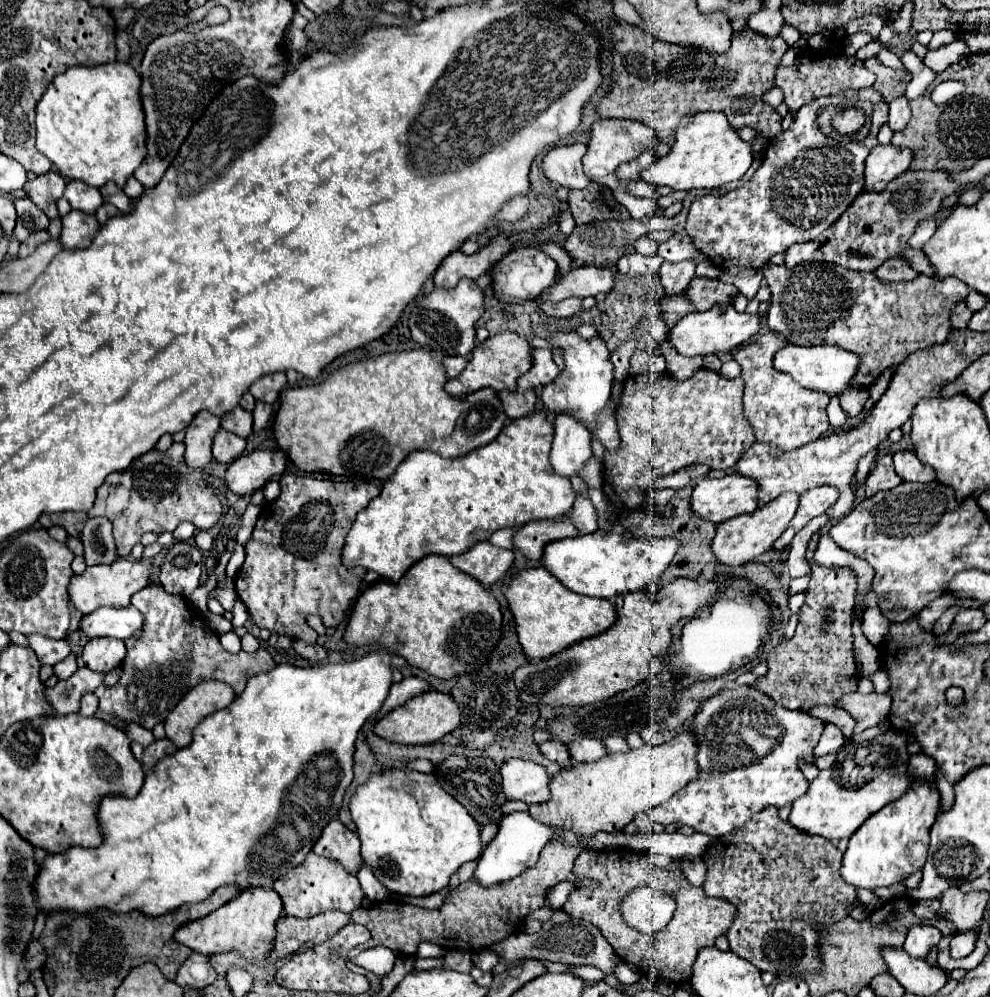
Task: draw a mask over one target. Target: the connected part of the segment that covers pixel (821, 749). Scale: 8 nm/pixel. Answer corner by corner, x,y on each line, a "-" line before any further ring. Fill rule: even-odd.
826,724
822,736
820,736
820,742
816,746
816,756
824,756
828,752
838,752
844,744
844,738
840,734
840,730
834,730
832,724

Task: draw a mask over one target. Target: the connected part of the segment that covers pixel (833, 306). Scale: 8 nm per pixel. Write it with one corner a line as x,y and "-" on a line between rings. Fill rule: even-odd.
766,264
764,278
772,290
770,310
768,310
768,326
770,330
782,334
788,342
798,346
820,346
834,344
844,350
856,352
860,356
860,370
852,380
852,386
868,388
884,368
900,364
910,352
918,348
928,348
930,344
942,344
950,332
950,308
966,298
968,286
956,278
936,278
936,276
918,276
910,282
896,284
880,284
874,272
856,272
848,268
840,268
838,264
798,264
796,268

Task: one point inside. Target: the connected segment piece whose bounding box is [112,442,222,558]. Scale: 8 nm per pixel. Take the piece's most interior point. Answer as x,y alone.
164,490

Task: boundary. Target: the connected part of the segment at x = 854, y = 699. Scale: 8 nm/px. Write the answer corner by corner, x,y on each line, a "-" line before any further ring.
848,694
840,700
840,708
844,708
856,720
856,734
864,732
870,726
888,718
890,712
890,696
888,694

